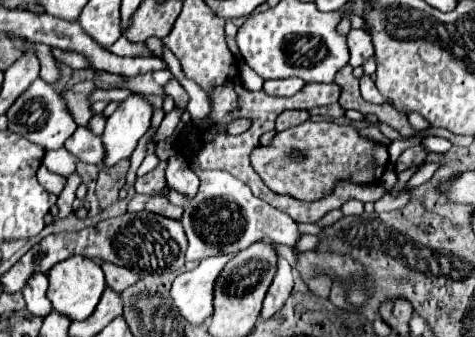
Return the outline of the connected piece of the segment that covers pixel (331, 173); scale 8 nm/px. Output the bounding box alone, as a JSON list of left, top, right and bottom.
[251,122,387,202]

